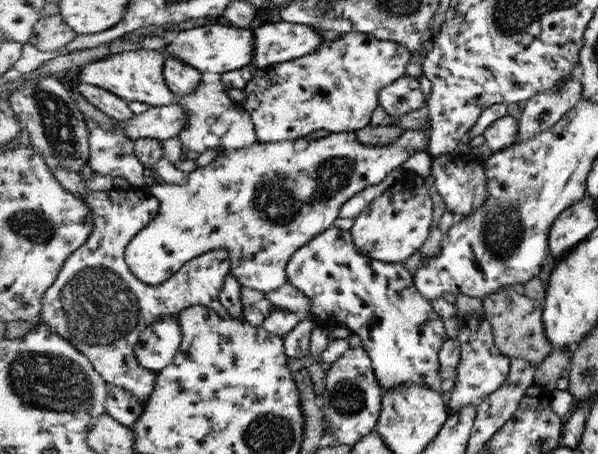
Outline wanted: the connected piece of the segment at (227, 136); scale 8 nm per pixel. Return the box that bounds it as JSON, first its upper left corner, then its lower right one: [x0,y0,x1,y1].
[178,80,258,153]

